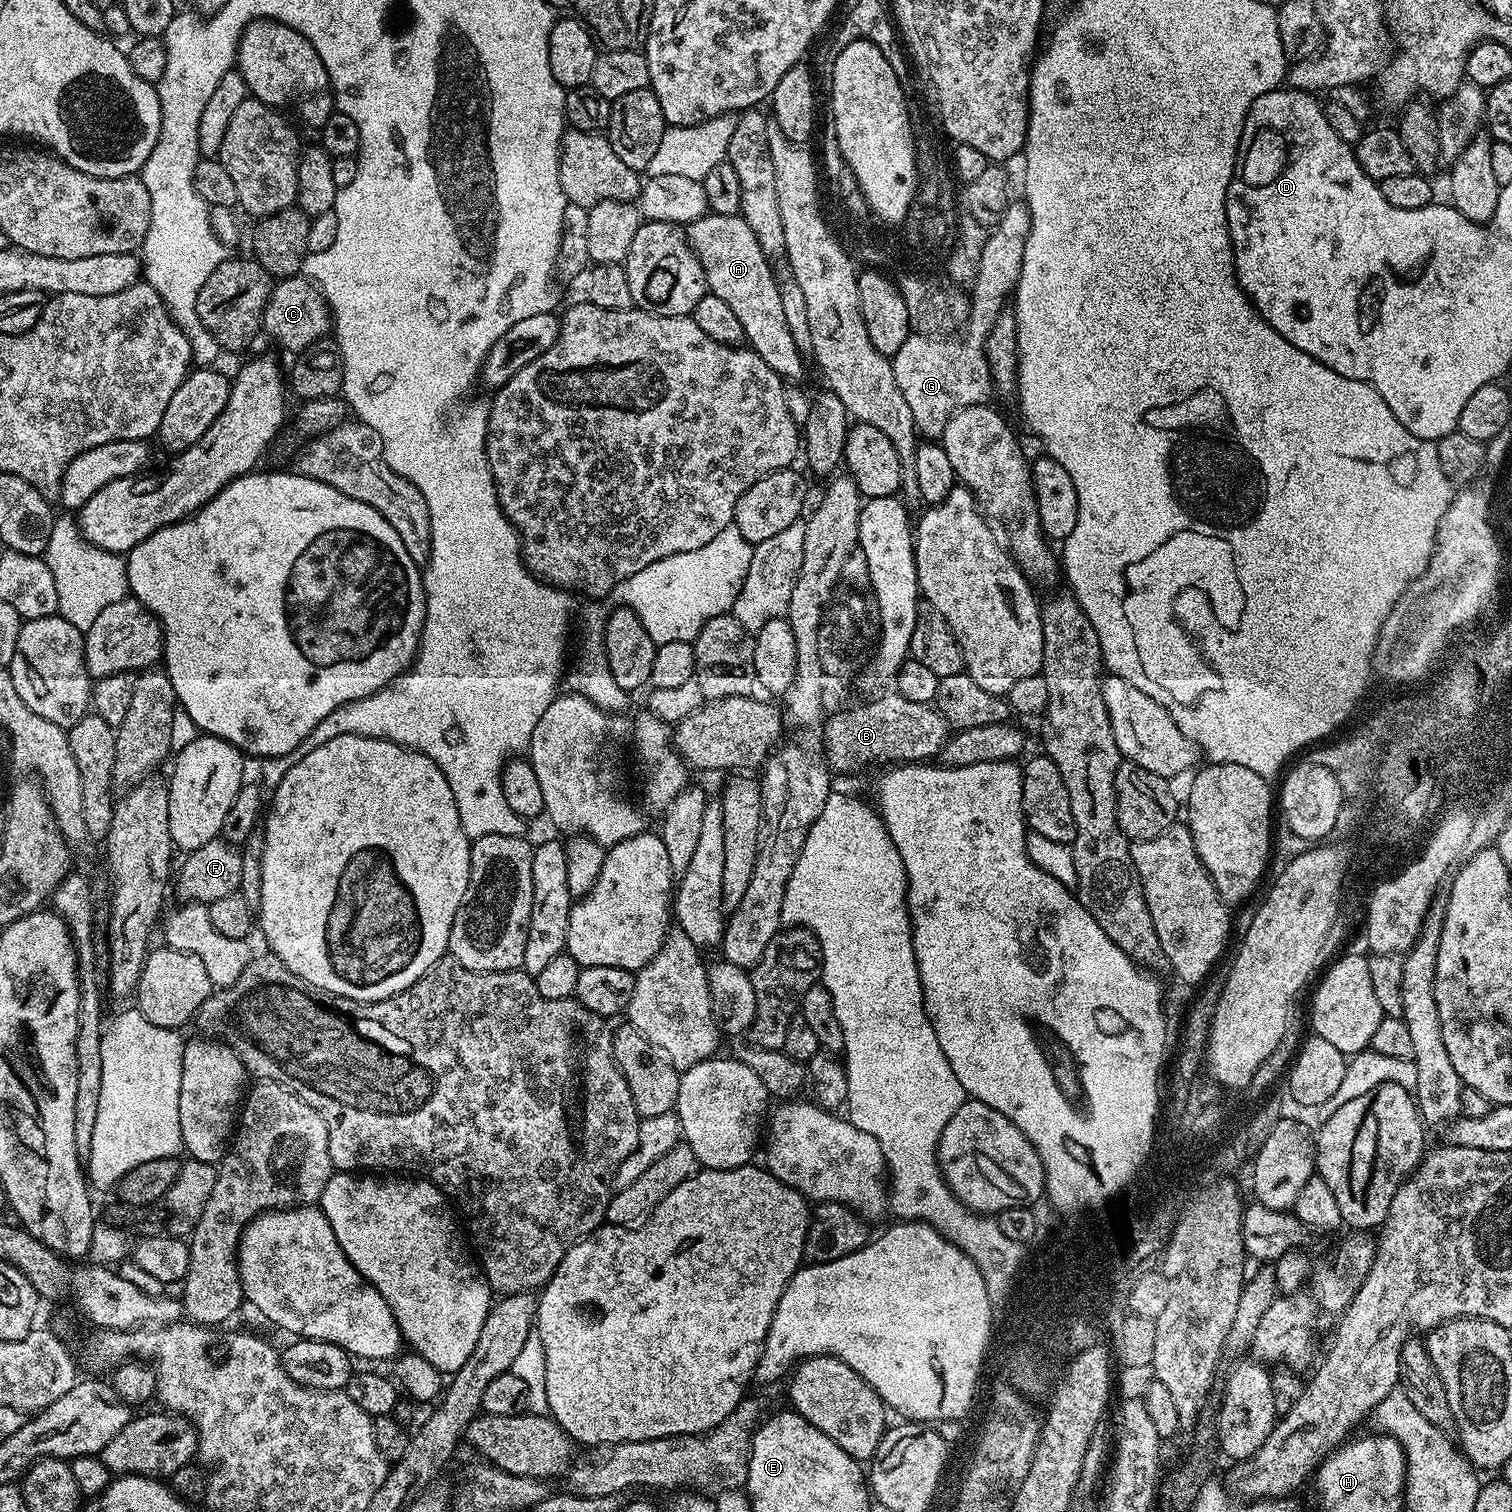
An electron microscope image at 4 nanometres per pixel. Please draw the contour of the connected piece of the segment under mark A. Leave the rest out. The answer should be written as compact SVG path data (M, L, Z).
M712 212L687 225L686 239L692 252L702 262L708 291L722 298L730 310L734 310L738 322L742 322L747 347L757 352L778 375L788 382L800 382L804 376L805 357L800 355L794 338L790 338L790 326L782 314L782 298L778 276L772 273L770 258L758 246L758 238L743 216L727 216Z

